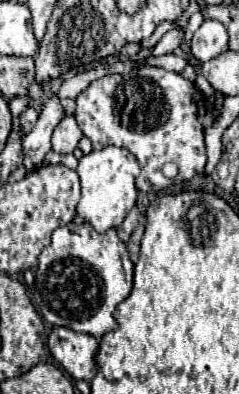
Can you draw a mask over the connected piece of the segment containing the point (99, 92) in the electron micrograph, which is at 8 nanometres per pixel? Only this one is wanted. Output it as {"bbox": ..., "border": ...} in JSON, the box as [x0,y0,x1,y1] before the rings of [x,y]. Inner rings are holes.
{"bbox":[75,67,205,193],"border":[[[159,67],[133,69],[127,75],[105,75],[91,81],[75,99],[75,119],[83,135],[91,139],[93,149],[117,145],[129,149],[139,165],[141,173],[135,179],[139,191],[159,193],[171,185],[189,181],[193,175],[205,169],[205,143],[203,125],[197,119],[197,101],[203,93],[195,83],[183,79],[179,73],[171,73]],[[171,161],[179,167],[175,179],[161,177],[161,167]]]}

